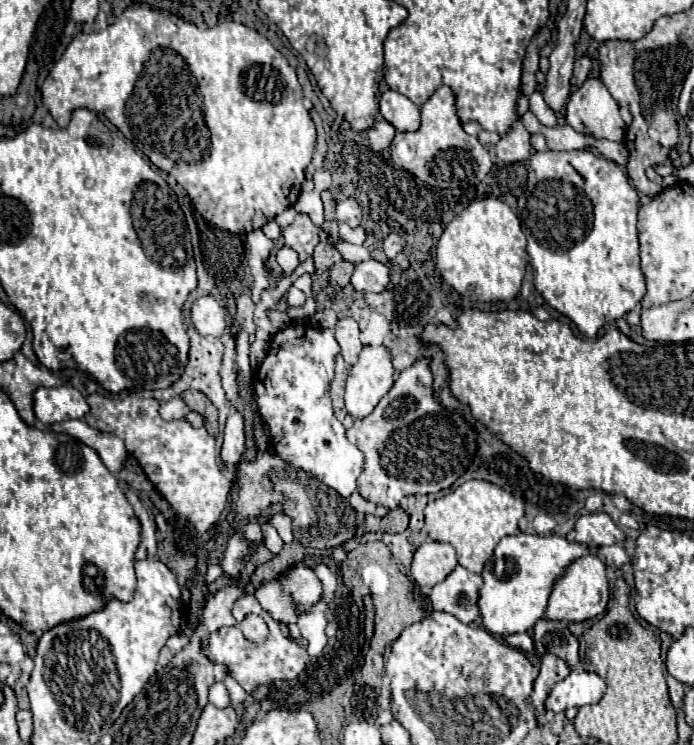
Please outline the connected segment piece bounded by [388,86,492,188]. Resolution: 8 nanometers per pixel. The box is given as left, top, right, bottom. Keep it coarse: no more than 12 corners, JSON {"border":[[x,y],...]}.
{"border":[[440,86],[392,160],[434,188],[468,188],[492,168]]}

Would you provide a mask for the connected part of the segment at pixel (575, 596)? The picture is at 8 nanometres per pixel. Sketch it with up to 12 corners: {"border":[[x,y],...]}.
{"border":[[594,554],[554,582],[546,618],[582,622],[606,610],[608,580]]}

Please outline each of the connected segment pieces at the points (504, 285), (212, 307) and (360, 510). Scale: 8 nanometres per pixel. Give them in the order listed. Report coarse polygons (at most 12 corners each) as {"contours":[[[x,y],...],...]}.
{"contours":[[[470,202],[436,266],[474,302],[512,300],[528,264],[518,216]],[[212,296],[198,298],[192,324],[202,336],[222,336],[226,308]],[[357,491],[348,498],[357,526],[368,514],[382,517],[389,511],[362,498]]]}

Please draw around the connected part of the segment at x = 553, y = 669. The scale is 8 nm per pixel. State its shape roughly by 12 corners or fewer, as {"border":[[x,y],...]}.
{"border":[[544,654],[532,704],[544,714],[550,688],[570,674],[566,660]]}

